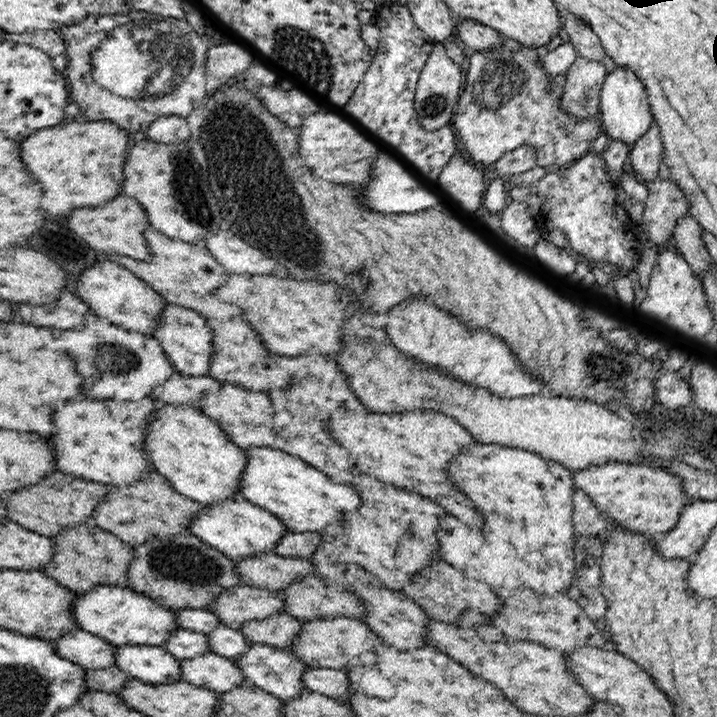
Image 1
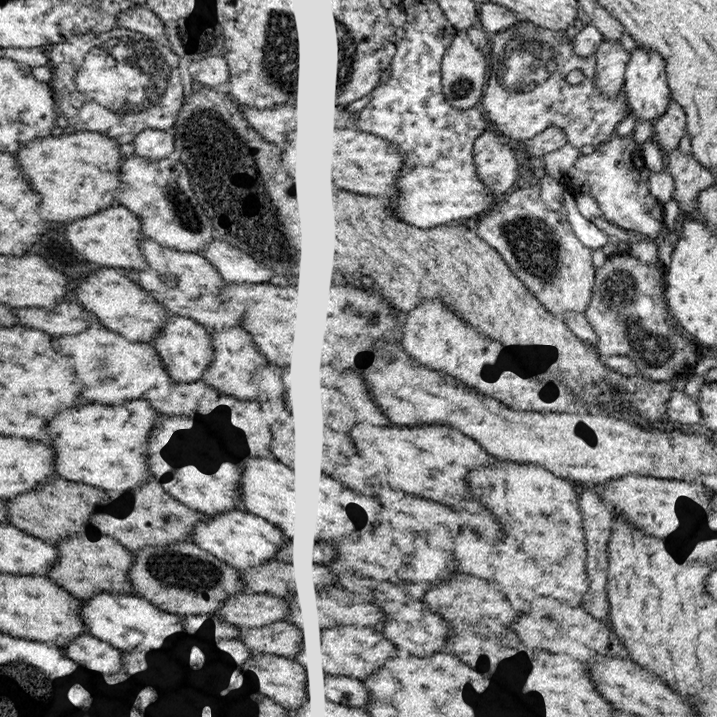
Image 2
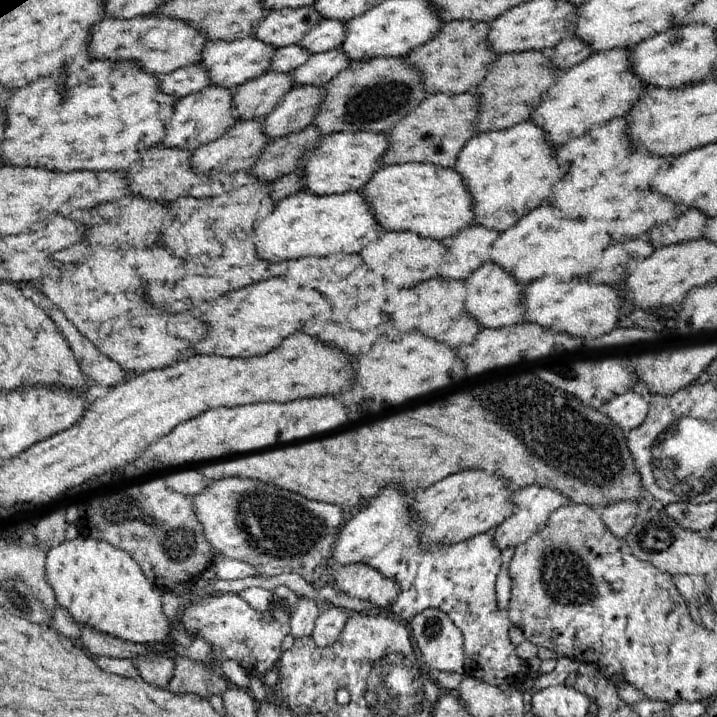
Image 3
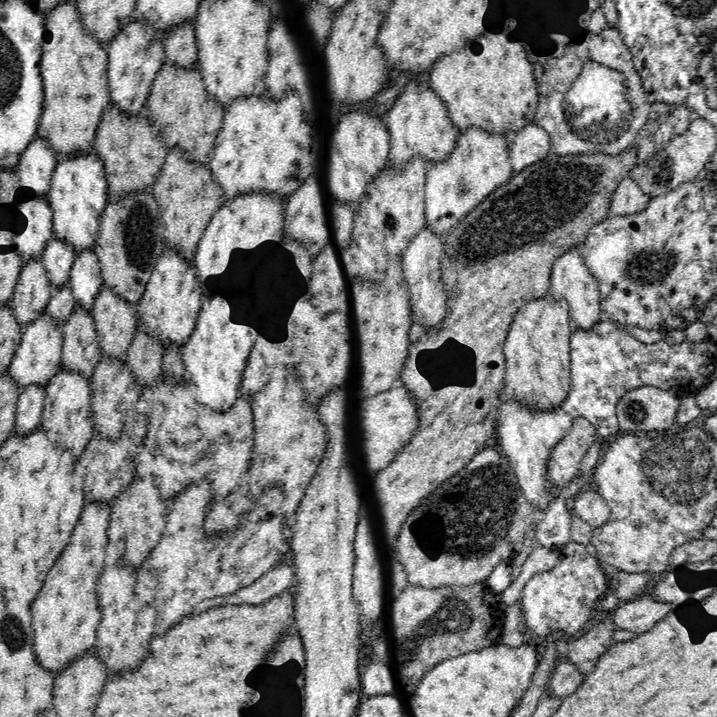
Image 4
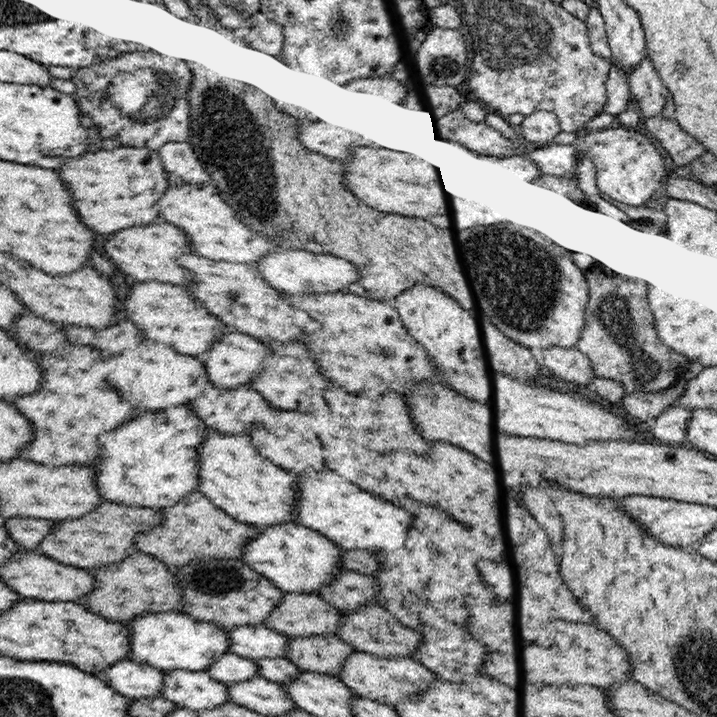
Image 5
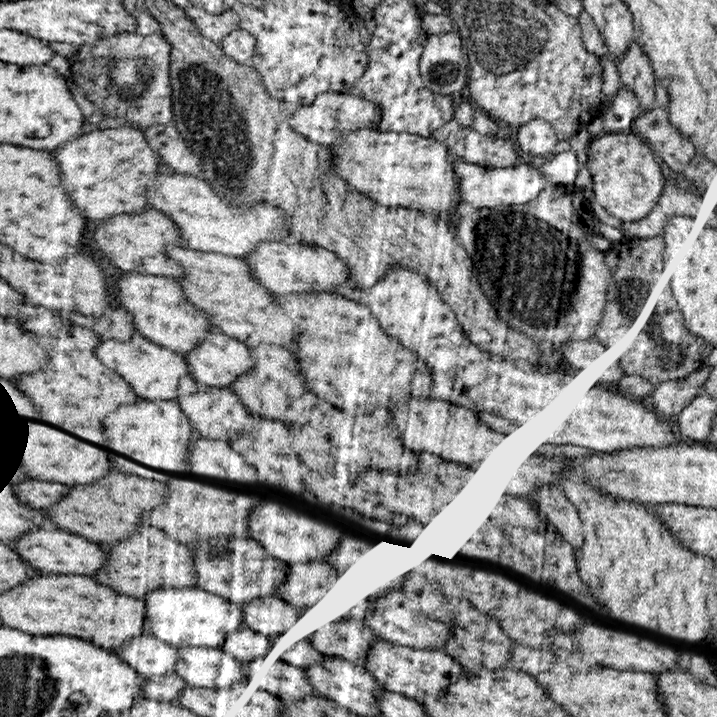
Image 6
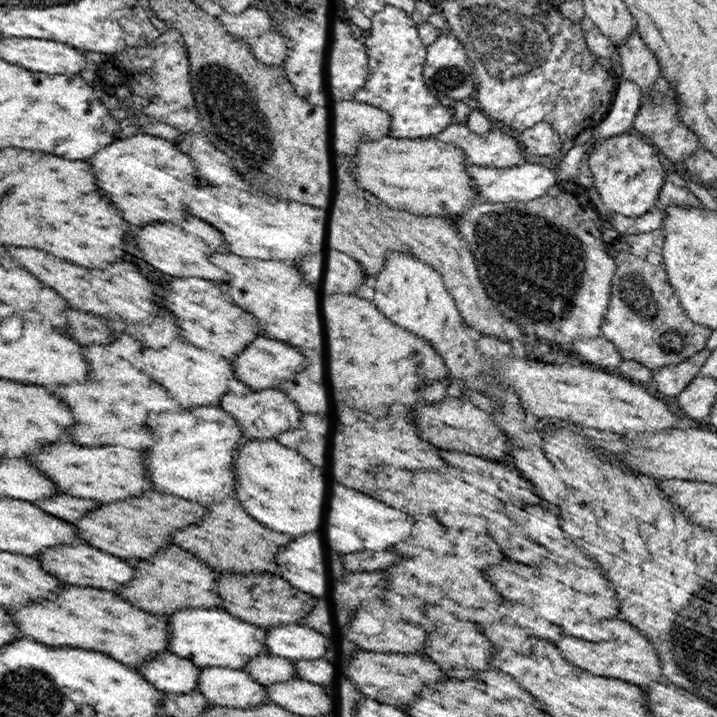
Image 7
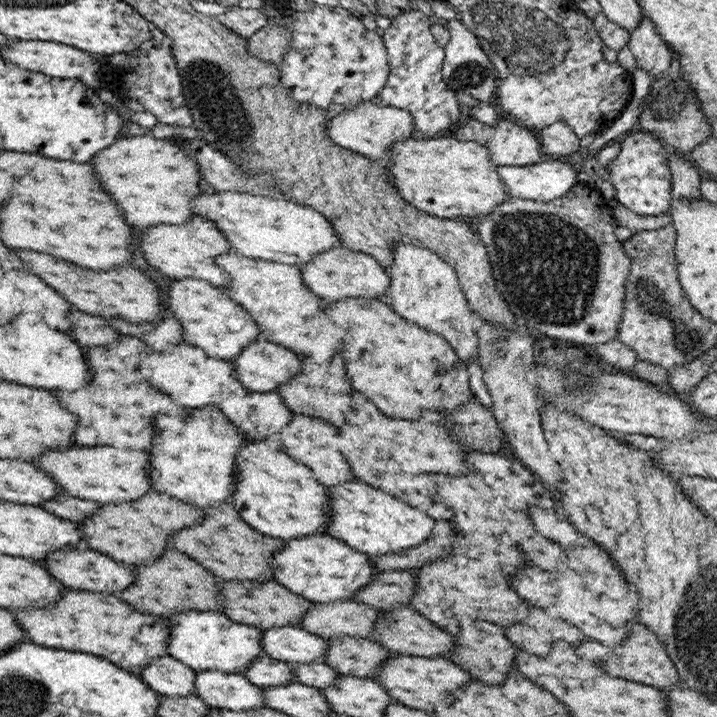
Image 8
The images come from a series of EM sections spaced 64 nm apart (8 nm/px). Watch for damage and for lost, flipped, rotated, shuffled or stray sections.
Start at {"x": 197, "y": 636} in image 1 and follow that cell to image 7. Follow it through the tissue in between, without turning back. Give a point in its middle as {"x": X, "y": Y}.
{"x": 267, "y": 669}

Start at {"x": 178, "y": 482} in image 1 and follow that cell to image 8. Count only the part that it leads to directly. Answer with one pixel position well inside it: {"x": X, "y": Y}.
{"x": 275, "y": 495}

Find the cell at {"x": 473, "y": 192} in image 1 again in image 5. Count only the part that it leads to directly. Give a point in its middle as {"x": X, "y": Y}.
{"x": 483, "y": 139}

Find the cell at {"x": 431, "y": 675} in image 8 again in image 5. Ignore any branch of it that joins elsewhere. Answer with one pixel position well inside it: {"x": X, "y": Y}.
{"x": 385, "y": 680}

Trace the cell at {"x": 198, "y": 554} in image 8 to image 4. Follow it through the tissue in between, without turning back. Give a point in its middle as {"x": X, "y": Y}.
{"x": 189, "y": 200}

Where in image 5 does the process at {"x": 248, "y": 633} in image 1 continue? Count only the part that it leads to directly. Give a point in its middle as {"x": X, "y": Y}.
{"x": 324, "y": 655}

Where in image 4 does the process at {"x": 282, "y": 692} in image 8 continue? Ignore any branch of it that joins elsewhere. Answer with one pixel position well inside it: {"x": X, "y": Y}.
{"x": 32, "y": 293}

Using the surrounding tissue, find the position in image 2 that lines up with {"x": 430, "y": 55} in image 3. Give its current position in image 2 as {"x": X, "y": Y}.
{"x": 123, "y": 583}

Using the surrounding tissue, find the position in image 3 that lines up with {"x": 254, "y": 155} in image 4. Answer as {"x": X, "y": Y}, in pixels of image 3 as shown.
{"x": 489, "y": 174}

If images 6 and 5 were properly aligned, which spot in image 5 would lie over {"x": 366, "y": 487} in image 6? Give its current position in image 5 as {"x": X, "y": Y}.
{"x": 399, "y": 474}

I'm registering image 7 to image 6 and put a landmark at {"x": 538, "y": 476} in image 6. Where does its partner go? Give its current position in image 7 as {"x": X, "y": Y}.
{"x": 525, "y": 449}

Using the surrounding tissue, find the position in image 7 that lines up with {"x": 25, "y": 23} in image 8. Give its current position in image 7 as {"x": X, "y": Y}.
{"x": 31, "y": 23}

